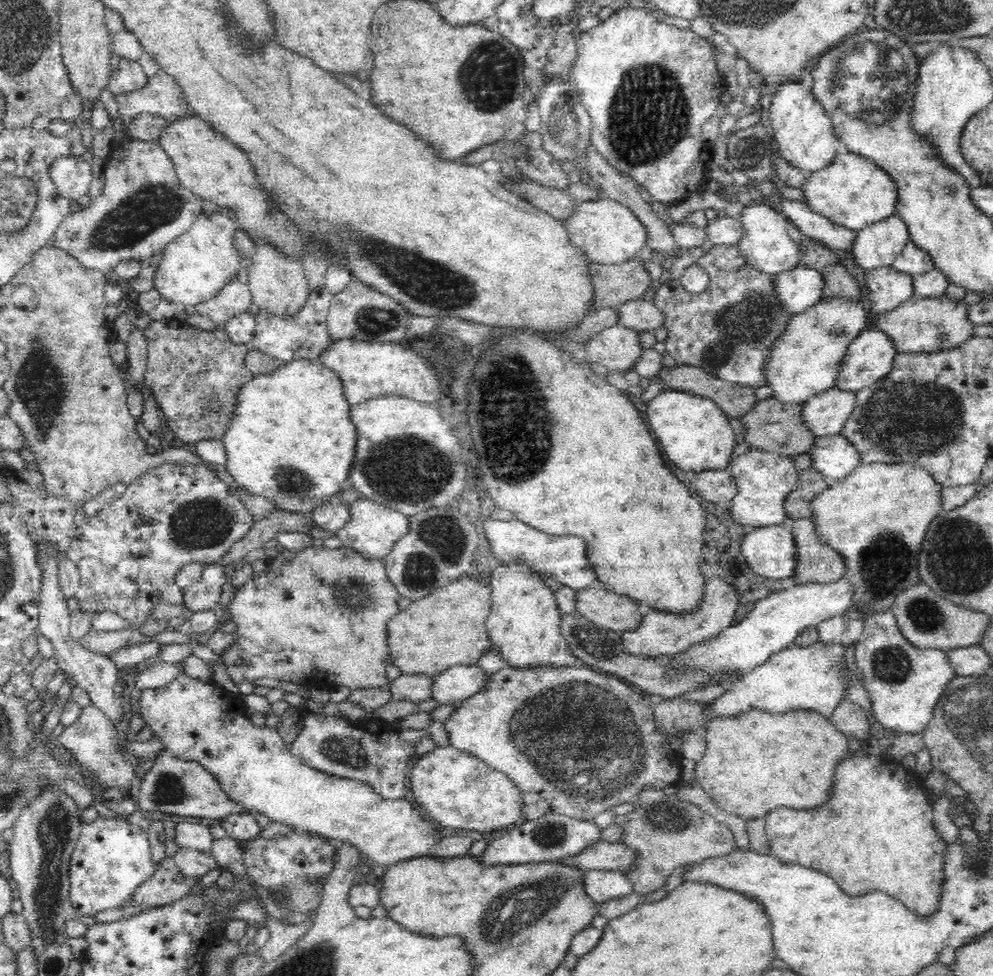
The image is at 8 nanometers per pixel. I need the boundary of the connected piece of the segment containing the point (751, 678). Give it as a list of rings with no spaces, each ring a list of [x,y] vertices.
[[[838,640],[816,641],[811,645],[795,644],[772,656],[760,666],[748,671],[744,678],[728,686],[722,698],[716,699],[708,719],[716,715],[727,715],[748,710],[750,707],[764,707],[770,711],[787,711],[796,707],[814,709],[830,716],[840,702],[850,696],[850,686],[855,676],[848,664],[849,645]]]

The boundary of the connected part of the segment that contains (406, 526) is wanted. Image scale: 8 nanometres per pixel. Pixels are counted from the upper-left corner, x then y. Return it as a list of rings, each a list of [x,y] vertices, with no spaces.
[[[362,497],[350,504],[350,511],[352,520],[344,528],[337,530],[336,536],[343,545],[354,547],[368,558],[380,558],[390,554],[396,542],[408,536],[412,530],[412,515],[404,514],[404,511],[388,503]]]

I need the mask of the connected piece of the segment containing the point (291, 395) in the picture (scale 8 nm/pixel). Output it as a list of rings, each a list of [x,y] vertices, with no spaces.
[[[296,360],[273,374],[254,378],[242,390],[238,406],[240,420],[223,441],[230,459],[228,472],[248,492],[265,496],[278,509],[314,512],[325,502],[337,499],[352,476],[361,438],[359,428],[352,420],[352,406],[346,398],[342,378],[322,363]]]

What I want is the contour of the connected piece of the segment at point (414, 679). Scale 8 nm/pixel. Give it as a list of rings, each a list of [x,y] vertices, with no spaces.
[[[403,673],[392,680],[392,693],[398,700],[409,700],[415,703],[434,699],[434,688],[436,688],[438,677],[432,673]]]

